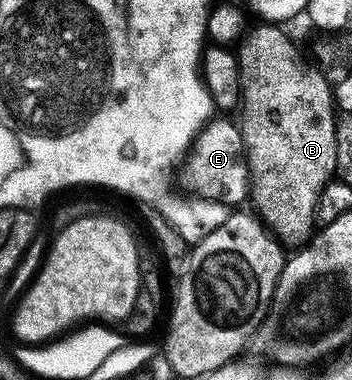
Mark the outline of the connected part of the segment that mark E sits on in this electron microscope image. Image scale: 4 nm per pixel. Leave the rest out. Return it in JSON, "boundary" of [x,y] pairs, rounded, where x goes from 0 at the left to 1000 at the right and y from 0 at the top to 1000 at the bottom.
{"boundary":[[[616,305],[560,350],[511,424],[514,484],[528,508],[565,526],[614,526],[653,542],[673,542],[685,524],[713,505],[707,482],[707,426],[696,418],[696,376],[682,334],[651,311]]]}

